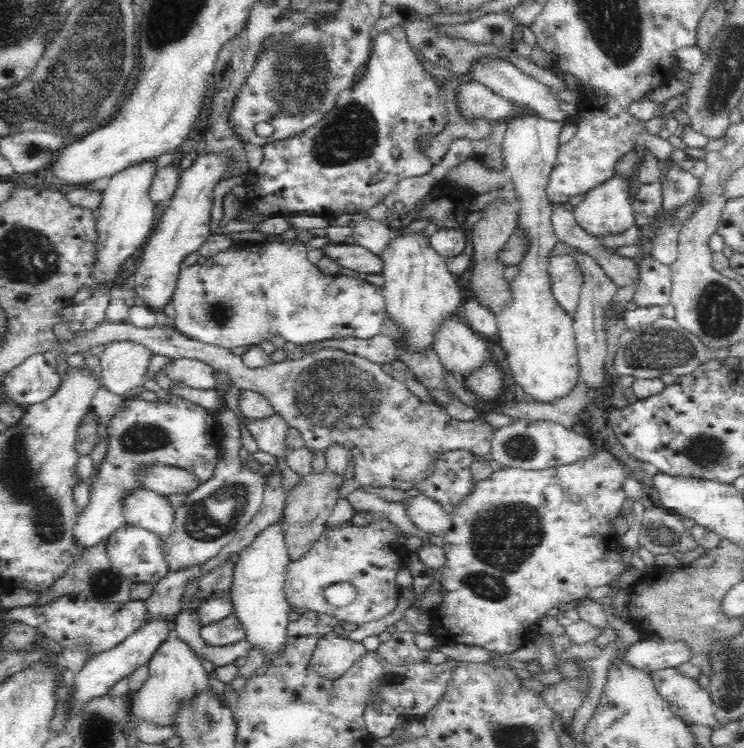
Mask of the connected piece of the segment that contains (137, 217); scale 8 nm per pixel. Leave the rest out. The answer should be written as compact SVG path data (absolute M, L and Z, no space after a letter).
M156 157L118 169L111 174L106 189L100 192L100 217L98 227L96 227L98 250L96 250L96 262L93 262L87 282L92 287L100 281L108 281L110 286L113 286L116 274L118 274L118 267L153 233L156 203L152 201L150 186L152 178L158 170L157 163L158 158Z

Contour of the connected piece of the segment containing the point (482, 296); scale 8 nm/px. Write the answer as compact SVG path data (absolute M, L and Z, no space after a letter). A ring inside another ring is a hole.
M492 201L487 208L484 208L484 217L473 226L472 248L473 264L470 270L470 292L473 298L476 298L478 304L484 308L492 310L496 316L512 302L512 287L510 282L504 277L506 272L506 263L500 261L500 250L504 244L510 240L512 233L516 231L517 221L519 220L518 209L516 206L509 205L506 201Z

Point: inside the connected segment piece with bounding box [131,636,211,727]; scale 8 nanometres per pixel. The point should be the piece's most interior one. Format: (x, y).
(176, 675)

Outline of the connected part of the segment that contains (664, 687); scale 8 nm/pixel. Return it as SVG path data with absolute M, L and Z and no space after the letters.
M674 668L650 672L657 692L671 705L672 711L686 721L708 726L711 730L722 728L716 719L715 705L707 690L698 687L694 678L682 676Z

